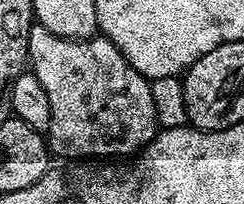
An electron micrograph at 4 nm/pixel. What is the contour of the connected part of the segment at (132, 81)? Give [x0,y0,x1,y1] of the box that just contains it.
[27,25,157,161]

